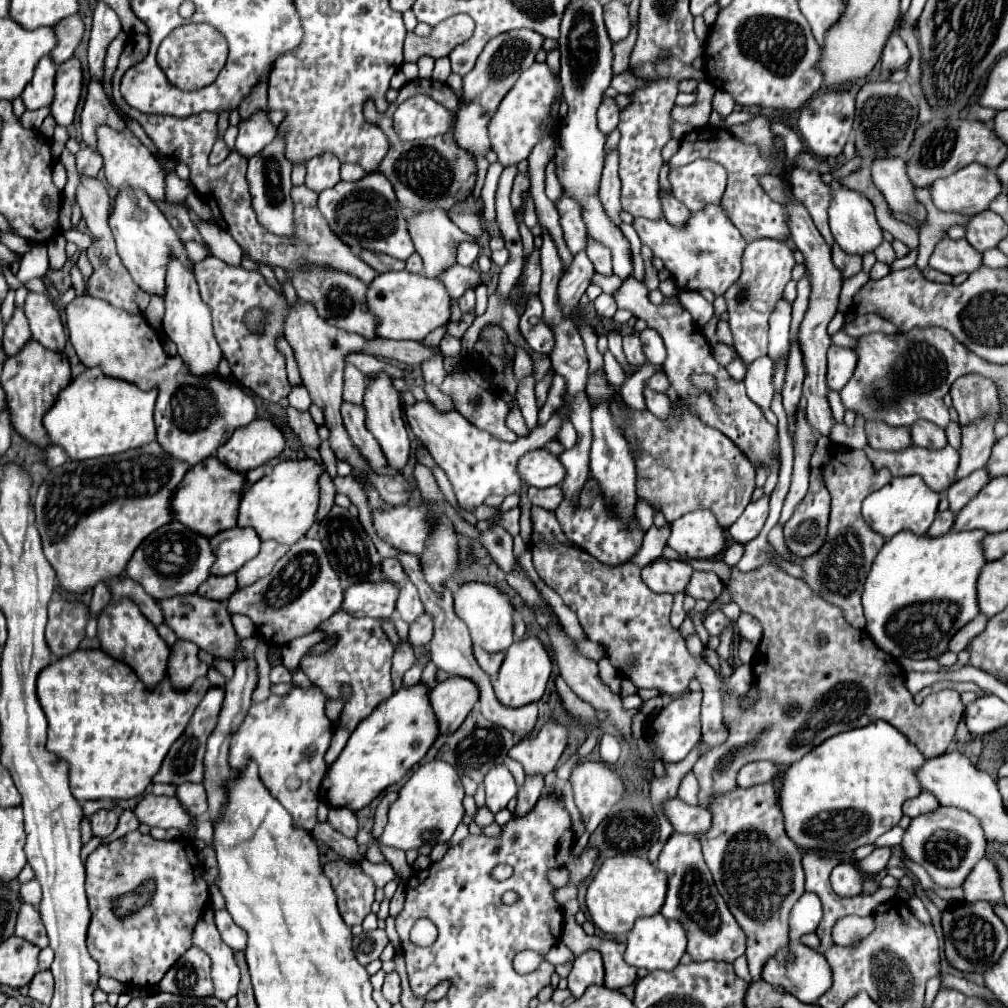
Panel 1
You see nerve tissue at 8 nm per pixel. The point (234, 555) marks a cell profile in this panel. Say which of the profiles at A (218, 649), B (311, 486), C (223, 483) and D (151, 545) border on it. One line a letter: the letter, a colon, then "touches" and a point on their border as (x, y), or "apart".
A: apart
B: touches (252, 528)
C: touches (222, 529)
D: touches (213, 555)

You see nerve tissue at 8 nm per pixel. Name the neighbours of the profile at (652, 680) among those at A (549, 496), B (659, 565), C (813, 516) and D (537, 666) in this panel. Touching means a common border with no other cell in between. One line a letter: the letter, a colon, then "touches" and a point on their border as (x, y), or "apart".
A: touches (543, 508)
B: touches (650, 587)
C: apart
D: apart

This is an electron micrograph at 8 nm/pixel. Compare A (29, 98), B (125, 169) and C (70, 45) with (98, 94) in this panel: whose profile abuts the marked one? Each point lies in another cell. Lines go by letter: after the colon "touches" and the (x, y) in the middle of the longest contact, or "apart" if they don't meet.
A: apart
B: touches (106, 126)
C: apart

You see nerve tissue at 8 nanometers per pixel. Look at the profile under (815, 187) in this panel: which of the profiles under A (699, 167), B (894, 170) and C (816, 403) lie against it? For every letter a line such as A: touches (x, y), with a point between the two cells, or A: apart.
A: apart
B: apart
C: touches (812, 220)

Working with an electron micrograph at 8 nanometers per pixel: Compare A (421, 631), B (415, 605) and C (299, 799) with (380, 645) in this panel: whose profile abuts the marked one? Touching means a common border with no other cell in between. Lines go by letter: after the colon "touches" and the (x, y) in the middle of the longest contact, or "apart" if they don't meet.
A: apart
B: apart
C: touches (322, 690)

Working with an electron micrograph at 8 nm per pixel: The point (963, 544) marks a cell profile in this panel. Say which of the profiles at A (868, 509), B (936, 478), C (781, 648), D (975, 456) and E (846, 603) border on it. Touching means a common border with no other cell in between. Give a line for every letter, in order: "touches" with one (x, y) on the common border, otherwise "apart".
A: touches (905, 530)
B: apart
C: touches (877, 645)
D: apart
E: touches (864, 583)

